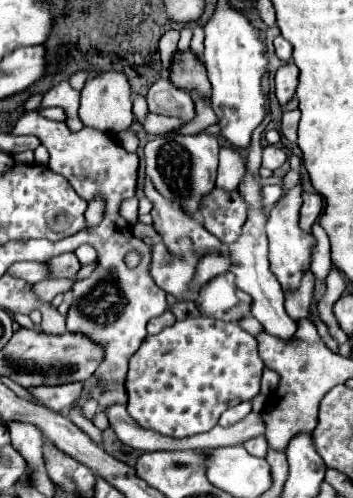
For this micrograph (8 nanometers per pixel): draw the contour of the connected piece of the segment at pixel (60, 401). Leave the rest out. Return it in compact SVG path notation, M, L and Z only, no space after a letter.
M73 382L73 384L63 384L63 386L37 386L37 388L27 388L27 390L43 406L57 412L65 412L81 396L83 384Z

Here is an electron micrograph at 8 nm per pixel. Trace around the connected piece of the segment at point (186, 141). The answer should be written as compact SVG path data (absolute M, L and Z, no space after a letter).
M207 132L199 134L165 134L157 136L145 146L145 162L147 176L151 178L157 192L161 192L169 202L177 202L179 208L189 212L189 216L199 218L201 196L207 196L215 188L219 160L219 138Z

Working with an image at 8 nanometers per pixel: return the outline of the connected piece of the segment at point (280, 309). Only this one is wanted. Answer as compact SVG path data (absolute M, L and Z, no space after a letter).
M249 170L245 172L245 176L241 178L241 184L237 186L237 192L245 200L245 204L249 204L249 220L245 222L239 240L229 246L229 258L231 258L229 272L235 274L237 286L253 298L251 314L261 322L263 330L269 332L275 338L281 338L283 342L289 342L289 340L293 340L293 334L297 330L297 322L287 316L285 306L283 306L285 304L285 294L281 290L281 284L277 282L277 278L269 270L269 258L267 258L269 250L267 250L267 234L265 234L267 214L263 214L261 188L263 186L259 182L259 174L251 174Z

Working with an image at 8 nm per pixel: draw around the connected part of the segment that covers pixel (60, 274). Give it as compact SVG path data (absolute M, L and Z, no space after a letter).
M69 252L69 254L51 258L49 268L51 268L51 278L75 278L81 264L79 264L77 256L73 252Z

